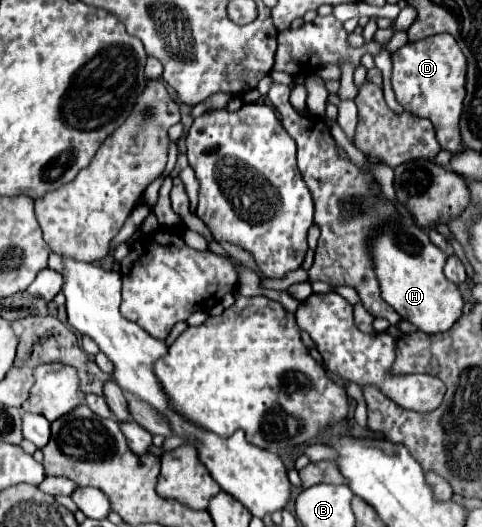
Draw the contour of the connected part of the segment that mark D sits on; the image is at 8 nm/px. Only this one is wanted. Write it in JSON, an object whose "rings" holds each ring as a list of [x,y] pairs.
{"rings":[[[433,35],[421,39],[417,43],[407,43],[399,51],[391,55],[393,59],[393,91],[397,101],[405,107],[405,111],[427,117],[437,131],[439,145],[457,153],[461,149],[461,135],[457,131],[457,123],[461,117],[461,107],[465,99],[465,55],[457,47],[451,35]]]}

